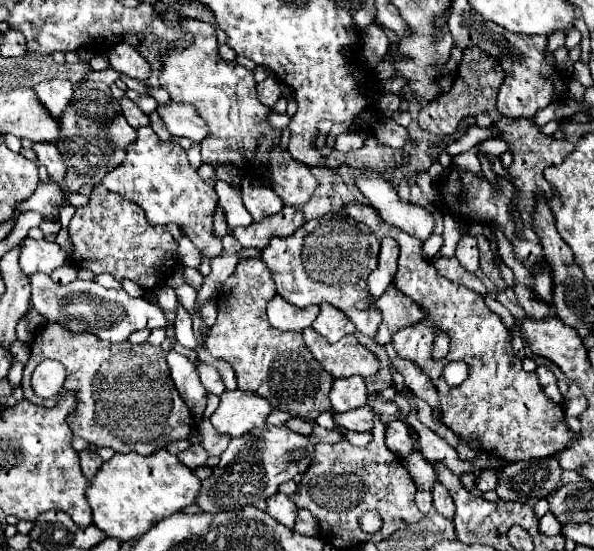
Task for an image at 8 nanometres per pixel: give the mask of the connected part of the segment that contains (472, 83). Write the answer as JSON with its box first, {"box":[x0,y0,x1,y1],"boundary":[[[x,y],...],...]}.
{"box":[418,47,506,135],"boundary":[[[478,47],[464,49],[464,57],[458,65],[458,79],[454,81],[452,89],[444,97],[434,101],[432,105],[422,107],[422,111],[418,115],[418,125],[424,131],[434,133],[434,135],[452,135],[462,117],[494,111],[496,95],[498,95],[498,89],[500,89],[504,77],[506,77],[506,73],[494,57],[490,57],[488,53],[484,53]]]}

